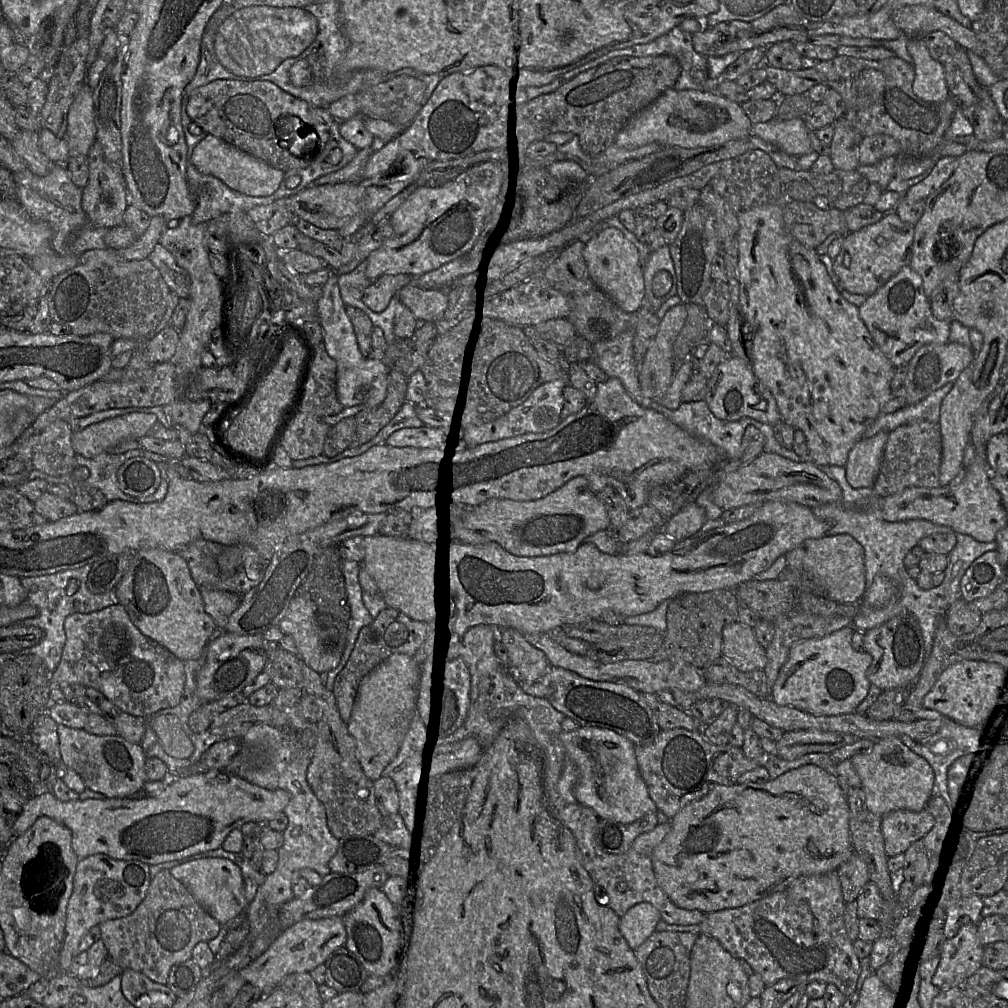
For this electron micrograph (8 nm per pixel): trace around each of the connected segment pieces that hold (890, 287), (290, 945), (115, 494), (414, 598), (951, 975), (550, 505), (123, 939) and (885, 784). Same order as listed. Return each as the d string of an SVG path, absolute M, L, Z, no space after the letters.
M910 265L901 268L858 308L859 317L873 341L894 367L908 364L924 345L949 342L950 322L933 316L930 301L924 293L922 277Z
M343 916L303 919L279 934L263 954L238 972L246 983L254 985L265 995L275 989L285 976L292 973L309 973L318 965L324 964L334 951L345 946L346 940Z
M144 448L132 449L124 453L103 452L93 458L86 458L80 454L75 455L75 468L84 466L89 469L90 475L84 482L98 488L104 494L108 502L124 500L133 503L150 503L161 501L167 494L168 477L162 477L158 488L148 496L134 497L124 493L118 484L117 471L129 458L144 456L154 462L168 462L167 457Z
M381 534L363 537L364 558L361 566L373 578L379 594L387 606L399 609L415 620L427 621L434 602L436 570L447 577L449 557L443 544L448 541L427 543L410 537L392 537Z
M969 924L960 928L955 937L948 940L940 956L940 968L933 979L942 991L958 985L983 966L984 946L981 944L977 925Z
M575 477L547 496L530 501L491 498L468 508L462 517L459 540L493 542L516 556L538 557L573 552L591 534L611 528L603 502L589 488L588 479Z
M164 869L152 878L144 900L133 913L106 920L98 926L108 957L115 964L122 970L141 972L152 981L165 985L172 966L192 959L195 945L214 939L222 925L168 869Z
M888 736L875 741L872 750L866 754L857 754L850 759L861 781L866 803L876 816L896 810L918 812L933 793L934 773L929 763L907 748L897 736Z

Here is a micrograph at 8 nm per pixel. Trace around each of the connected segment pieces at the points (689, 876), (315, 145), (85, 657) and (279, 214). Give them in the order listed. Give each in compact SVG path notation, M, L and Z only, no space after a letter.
M814 764L790 769L779 777L765 783L716 785L702 798L684 806L670 819L671 829L652 852L653 870L657 882L667 897L679 908L699 910L704 914L745 906L757 900L783 891L799 876L820 875L837 868L852 854L849 834L848 806L843 789L835 775Z
M214 80L191 93L186 110L191 120L205 133L222 139L284 173L306 168L322 154L335 120L326 108L315 107L283 91L273 82L261 80Z
M117 603L92 613L73 613L64 621L65 645L57 668L51 673L54 685L81 684L99 690L122 711L142 718L165 708L177 706L184 693L184 662L167 649L143 635L132 623L125 608Z
M287 198L268 205L258 205L246 212L250 220L264 237L271 238L275 232L291 224L294 214L287 206Z

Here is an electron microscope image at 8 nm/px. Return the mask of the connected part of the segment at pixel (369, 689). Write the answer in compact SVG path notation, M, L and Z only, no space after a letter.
M394 653L378 664L360 682L347 729L355 741L357 756L365 775L372 781L382 776L384 768L395 758L399 747L415 715L420 678L419 665L415 658L403 653Z

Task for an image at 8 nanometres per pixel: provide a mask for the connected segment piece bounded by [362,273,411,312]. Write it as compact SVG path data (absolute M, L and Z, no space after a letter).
M384 274L376 278L362 292L362 300L373 312L381 312L387 308L401 287L410 282L408 274Z

